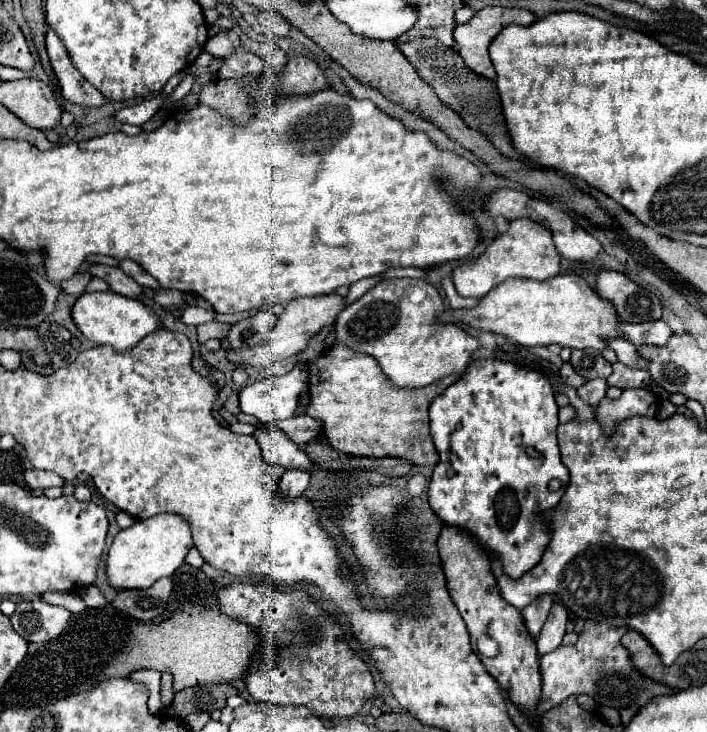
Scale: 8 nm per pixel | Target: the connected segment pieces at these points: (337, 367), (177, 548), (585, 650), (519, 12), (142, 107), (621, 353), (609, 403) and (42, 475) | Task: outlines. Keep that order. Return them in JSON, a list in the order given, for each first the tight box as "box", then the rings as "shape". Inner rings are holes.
[{"box":[306,343,456,465],"shape":[[[334,343],[308,365],[310,405],[306,413],[322,421],[322,433],[332,449],[360,457],[400,457],[412,465],[436,465],[438,453],[428,431],[428,405],[456,375],[422,389],[398,389],[388,383],[374,357]]]},{"box":[106,513,192,591],"shape":[[[162,513],[144,521],[136,521],[132,527],[122,529],[108,551],[106,557],[106,579],[116,591],[120,589],[148,589],[162,577],[170,577],[188,555],[192,547],[192,535],[188,523],[174,515]]]},{"box":[537,621,674,715],"shape":[[[586,621],[584,633],[580,635],[580,641],[574,647],[558,647],[556,651],[542,655],[540,657],[542,694],[537,714],[541,715],[556,707],[558,703],[562,703],[564,699],[568,699],[570,695],[580,695],[580,693],[590,695],[592,699],[596,699],[600,705],[606,707],[616,707],[616,709],[632,707],[636,711],[642,709],[654,697],[674,693],[674,689],[670,689],[668,685],[654,683],[652,679],[646,679],[632,667],[628,651],[620,645],[620,637],[626,631],[628,631],[626,627],[608,627],[604,623]]]},{"box":[454,7,536,79],"shape":[[[486,7],[482,11],[476,11],[474,17],[460,25],[456,23],[456,29],[454,29],[454,47],[456,51],[460,53],[460,57],[466,61],[466,65],[482,75],[482,77],[488,77],[488,79],[494,79],[496,77],[496,71],[492,67],[492,61],[490,61],[490,55],[488,55],[488,45],[490,41],[508,25],[532,25],[536,21],[536,17],[528,11],[528,9],[506,9],[506,7]]]},{"box":[114,97,164,125],"shape":[[[156,97],[156,99],[148,99],[142,101],[140,105],[132,105],[132,107],[122,107],[120,111],[114,113],[116,121],[120,123],[130,123],[130,125],[144,125],[156,111],[158,107],[164,103],[164,97]]]},{"box":[608,337,648,369],"shape":[[[608,337],[608,345],[614,349],[620,363],[624,363],[628,367],[634,367],[634,369],[646,369],[648,367],[648,361],[638,355],[636,347],[630,341],[624,341],[620,337],[616,337],[616,339]]]},{"box":[596,387,658,427],"shape":[[[638,387],[638,389],[624,389],[618,399],[602,399],[596,413],[598,421],[604,427],[614,427],[616,423],[636,417],[636,415],[646,415],[654,417],[658,411],[658,399],[648,387]]]},{"box":[26,471,66,489],"shape":[[[26,471],[26,483],[32,489],[48,489],[48,487],[64,487],[66,481],[62,481],[62,477],[58,477],[54,471]]]}]

